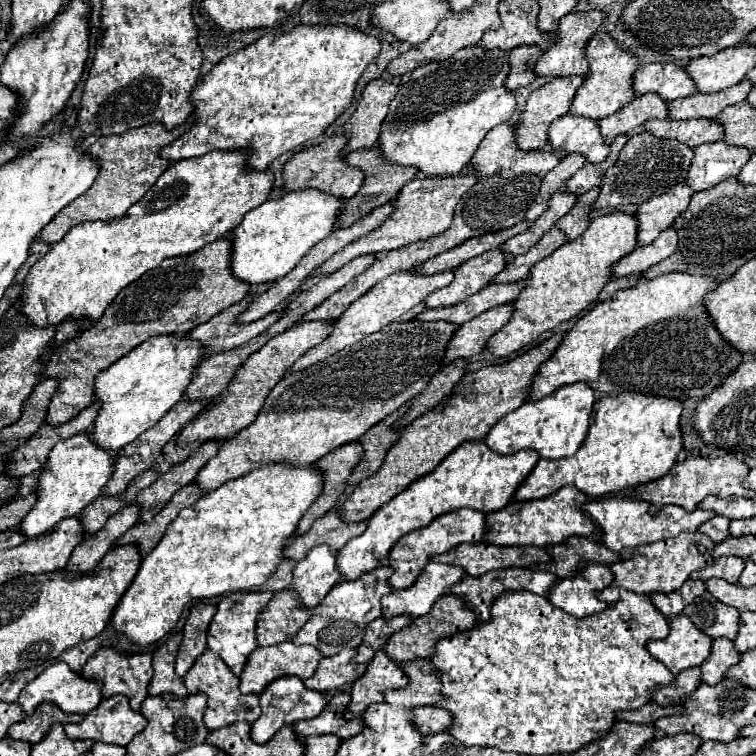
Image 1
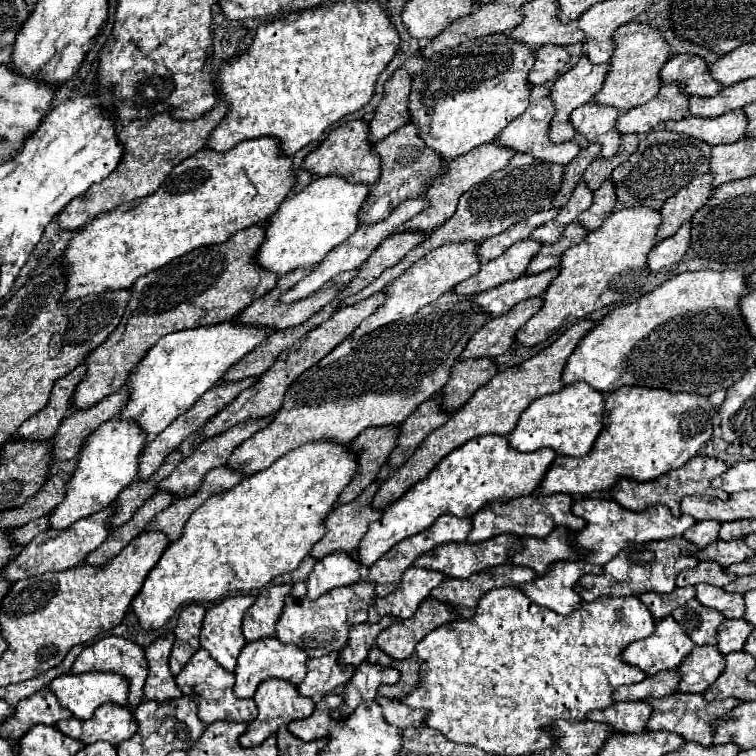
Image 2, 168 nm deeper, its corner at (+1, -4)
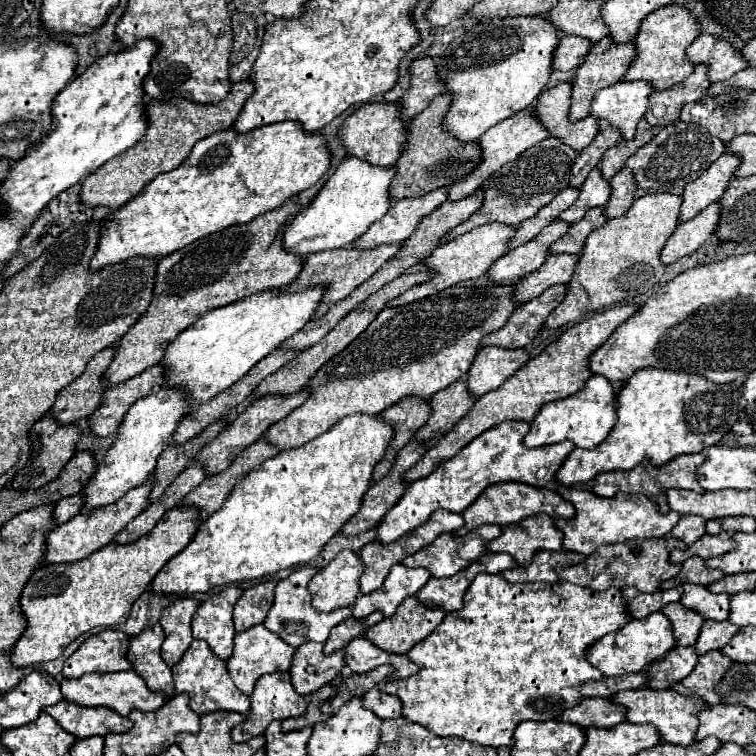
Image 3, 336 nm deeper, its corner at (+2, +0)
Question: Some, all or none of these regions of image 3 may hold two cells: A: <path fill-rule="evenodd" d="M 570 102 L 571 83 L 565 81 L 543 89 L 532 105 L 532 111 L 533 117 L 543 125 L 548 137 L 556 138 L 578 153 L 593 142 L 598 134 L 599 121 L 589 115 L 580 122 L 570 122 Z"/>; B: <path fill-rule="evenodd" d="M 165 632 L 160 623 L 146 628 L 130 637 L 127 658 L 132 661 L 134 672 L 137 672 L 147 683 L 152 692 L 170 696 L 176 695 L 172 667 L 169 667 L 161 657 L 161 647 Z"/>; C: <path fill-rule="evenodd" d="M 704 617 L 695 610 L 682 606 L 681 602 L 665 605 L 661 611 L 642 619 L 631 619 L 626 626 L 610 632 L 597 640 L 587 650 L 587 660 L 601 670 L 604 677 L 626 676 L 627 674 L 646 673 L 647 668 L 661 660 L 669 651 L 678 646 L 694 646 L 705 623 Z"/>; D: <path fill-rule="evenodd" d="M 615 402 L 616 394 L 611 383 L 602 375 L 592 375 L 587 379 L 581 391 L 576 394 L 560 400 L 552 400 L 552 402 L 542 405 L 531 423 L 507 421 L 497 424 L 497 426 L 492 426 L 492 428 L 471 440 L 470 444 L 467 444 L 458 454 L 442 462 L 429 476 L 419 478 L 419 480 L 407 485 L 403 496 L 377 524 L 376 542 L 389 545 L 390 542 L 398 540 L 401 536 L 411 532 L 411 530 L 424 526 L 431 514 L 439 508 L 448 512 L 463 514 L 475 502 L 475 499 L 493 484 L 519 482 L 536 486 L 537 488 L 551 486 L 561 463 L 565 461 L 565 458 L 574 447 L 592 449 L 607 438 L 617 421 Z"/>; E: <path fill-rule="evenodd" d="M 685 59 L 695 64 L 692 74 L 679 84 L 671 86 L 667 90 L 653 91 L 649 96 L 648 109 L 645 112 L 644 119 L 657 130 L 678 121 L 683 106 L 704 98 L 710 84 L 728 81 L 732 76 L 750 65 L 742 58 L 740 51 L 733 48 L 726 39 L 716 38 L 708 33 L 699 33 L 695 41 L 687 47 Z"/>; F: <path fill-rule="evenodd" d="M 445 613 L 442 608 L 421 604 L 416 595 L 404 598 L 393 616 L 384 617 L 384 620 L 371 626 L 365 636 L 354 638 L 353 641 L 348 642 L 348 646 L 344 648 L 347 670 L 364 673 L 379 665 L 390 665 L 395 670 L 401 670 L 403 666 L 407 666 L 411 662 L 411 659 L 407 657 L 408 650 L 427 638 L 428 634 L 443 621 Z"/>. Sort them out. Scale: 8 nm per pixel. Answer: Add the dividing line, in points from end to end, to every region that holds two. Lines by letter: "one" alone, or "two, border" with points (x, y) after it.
A: one
B: one
C: two, border (659, 611), (668, 619), (673, 637), (678, 645)
D: two, border (530, 423), (522, 438), (528, 447), (562, 439), (575, 446)
E: two, border (695, 65), (702, 63), (705, 66), (706, 78), (710, 83)
F: two, border (364, 636), (382, 649), (406, 655)

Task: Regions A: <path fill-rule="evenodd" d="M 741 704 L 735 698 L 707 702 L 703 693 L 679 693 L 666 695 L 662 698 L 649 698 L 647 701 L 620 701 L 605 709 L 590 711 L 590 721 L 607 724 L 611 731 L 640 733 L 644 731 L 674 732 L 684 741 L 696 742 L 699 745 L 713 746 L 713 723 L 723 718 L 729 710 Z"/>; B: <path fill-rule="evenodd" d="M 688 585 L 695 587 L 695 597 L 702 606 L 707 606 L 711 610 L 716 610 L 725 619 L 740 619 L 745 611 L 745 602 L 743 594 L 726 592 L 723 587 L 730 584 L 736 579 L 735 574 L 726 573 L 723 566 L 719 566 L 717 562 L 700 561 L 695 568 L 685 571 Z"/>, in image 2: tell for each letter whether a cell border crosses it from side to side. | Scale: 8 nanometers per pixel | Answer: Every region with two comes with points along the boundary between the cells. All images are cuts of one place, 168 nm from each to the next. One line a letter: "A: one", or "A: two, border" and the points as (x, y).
A: two, border (647, 700), (651, 709), (645, 725), (647, 730)
B: two, border (695, 587), (698, 583), (703, 582), (722, 588)

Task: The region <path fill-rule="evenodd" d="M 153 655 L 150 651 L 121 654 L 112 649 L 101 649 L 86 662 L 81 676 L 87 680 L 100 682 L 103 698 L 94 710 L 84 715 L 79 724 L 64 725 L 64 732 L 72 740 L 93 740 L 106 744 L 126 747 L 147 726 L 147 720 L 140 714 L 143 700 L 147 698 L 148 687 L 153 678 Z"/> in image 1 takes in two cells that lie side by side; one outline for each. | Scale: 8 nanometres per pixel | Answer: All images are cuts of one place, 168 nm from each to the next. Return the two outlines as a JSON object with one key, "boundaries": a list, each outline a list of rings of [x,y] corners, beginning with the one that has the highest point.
{"boundaries":[[[[101,649],[98,654],[86,662],[86,666],[81,672],[81,676],[87,680],[100,682],[103,698],[114,695],[124,695],[129,699],[130,708],[140,711],[141,704],[148,695],[148,687],[153,678],[153,655],[150,651],[134,653],[130,655],[121,654],[112,649]]],[[[124,695],[102,698],[94,710],[84,715],[79,724],[64,725],[64,732],[72,740],[93,740],[126,747],[147,726],[140,711],[130,708]]]]}

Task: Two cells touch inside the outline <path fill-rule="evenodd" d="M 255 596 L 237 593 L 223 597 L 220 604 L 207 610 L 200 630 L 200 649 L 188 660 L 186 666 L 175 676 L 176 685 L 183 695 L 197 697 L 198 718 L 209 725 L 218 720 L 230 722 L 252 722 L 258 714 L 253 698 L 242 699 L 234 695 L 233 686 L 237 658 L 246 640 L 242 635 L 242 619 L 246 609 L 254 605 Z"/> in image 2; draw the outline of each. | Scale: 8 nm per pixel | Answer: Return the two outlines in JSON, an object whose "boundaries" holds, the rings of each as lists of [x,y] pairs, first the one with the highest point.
{"boundaries":[[[[237,593],[223,597],[220,604],[207,610],[200,630],[200,647],[205,648],[210,656],[220,663],[222,668],[233,672],[236,669],[237,658],[240,650],[245,646],[246,640],[242,635],[242,619],[246,609],[254,605],[255,596],[248,593]]],[[[205,648],[198,649],[192,658],[188,660],[186,666],[175,676],[176,685],[183,695],[197,697],[198,718],[209,725],[218,720],[227,720],[230,722],[252,722],[258,714],[258,707],[253,698],[242,699],[234,695],[233,686],[235,684],[235,675],[233,672],[222,668],[217,660],[210,656]]]]}

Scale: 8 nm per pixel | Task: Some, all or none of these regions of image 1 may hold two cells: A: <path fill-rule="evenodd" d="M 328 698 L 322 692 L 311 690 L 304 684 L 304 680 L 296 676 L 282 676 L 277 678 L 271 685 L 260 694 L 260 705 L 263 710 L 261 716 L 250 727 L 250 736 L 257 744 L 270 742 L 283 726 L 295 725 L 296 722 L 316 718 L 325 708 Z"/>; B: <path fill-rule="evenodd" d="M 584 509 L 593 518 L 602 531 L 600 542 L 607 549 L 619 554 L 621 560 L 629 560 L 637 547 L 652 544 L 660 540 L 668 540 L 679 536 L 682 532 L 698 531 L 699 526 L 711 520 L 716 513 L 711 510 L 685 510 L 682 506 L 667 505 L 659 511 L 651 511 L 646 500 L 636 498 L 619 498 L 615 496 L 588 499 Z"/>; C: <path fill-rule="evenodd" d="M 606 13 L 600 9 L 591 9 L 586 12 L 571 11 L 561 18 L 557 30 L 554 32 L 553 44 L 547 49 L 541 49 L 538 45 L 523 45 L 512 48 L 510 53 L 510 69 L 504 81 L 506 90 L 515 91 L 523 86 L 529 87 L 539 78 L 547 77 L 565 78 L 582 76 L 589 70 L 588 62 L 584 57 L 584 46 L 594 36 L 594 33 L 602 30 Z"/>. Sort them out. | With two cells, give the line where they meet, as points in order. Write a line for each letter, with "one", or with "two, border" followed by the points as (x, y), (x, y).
A: one
B: one
C: two, border (542, 49), (531, 67), (531, 71), (536, 79)

